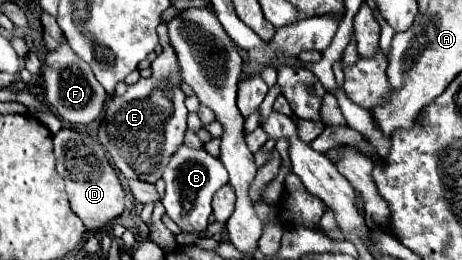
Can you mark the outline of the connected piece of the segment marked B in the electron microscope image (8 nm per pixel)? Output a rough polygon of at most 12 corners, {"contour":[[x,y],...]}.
{"contour":[[183,145],[165,167],[161,203],[183,233],[203,235],[223,163]]}

